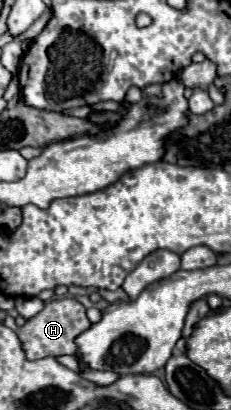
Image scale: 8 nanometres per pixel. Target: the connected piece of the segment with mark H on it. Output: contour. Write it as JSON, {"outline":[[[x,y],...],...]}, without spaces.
{"outline":[[[52,299],[44,305],[44,309],[26,321],[24,327],[18,329],[18,337],[24,343],[24,351],[28,359],[42,359],[42,357],[56,357],[56,355],[76,355],[76,335],[80,335],[84,329],[90,327],[90,321],[86,317],[86,309],[76,299]]]}

